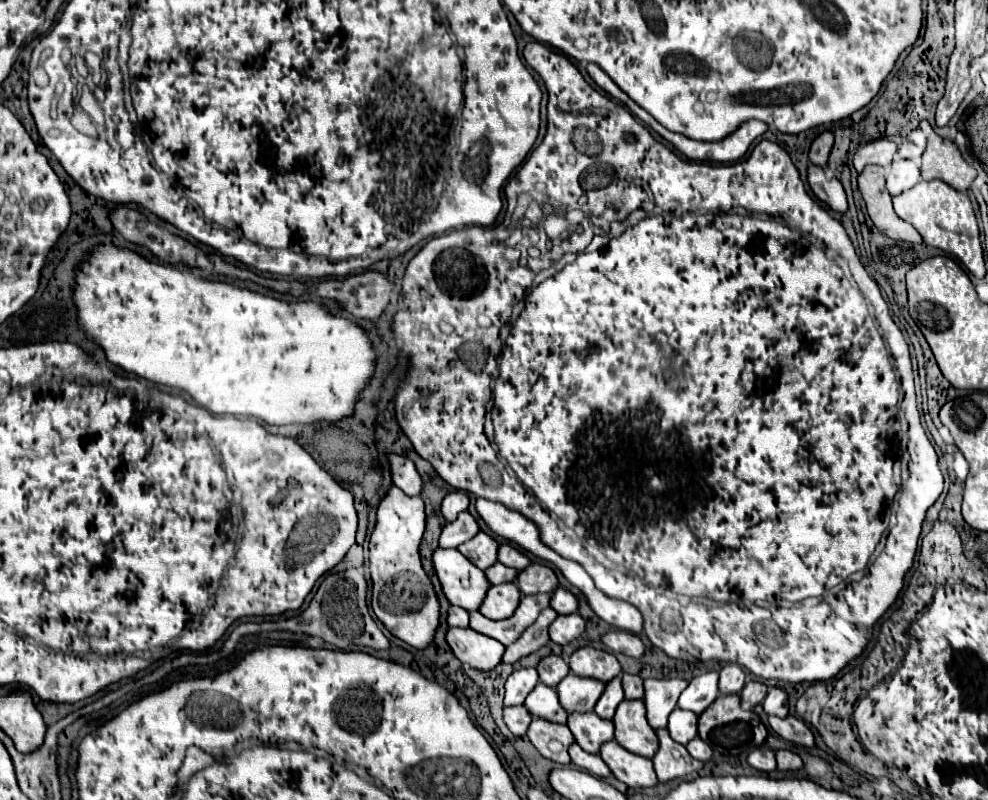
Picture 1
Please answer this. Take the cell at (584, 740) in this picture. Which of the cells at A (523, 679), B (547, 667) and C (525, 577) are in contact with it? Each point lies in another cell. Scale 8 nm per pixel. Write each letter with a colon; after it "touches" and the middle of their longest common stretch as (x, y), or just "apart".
A: apart
B: apart
C: apart

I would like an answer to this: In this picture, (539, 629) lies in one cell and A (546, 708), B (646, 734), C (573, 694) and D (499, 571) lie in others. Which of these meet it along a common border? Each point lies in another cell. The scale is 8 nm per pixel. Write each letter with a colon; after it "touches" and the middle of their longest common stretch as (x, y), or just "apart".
A: apart
B: apart
C: apart
D: apart

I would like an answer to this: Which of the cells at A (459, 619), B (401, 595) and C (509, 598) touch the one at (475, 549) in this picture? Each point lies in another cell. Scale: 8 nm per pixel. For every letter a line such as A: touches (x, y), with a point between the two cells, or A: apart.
A: apart
B: apart
C: apart

